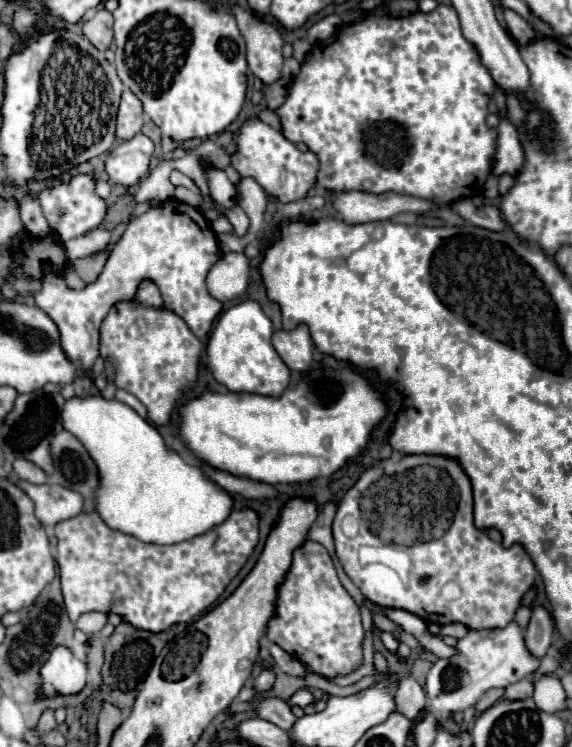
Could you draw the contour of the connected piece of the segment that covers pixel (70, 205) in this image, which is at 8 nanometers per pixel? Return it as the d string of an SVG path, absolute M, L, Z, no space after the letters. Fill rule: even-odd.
M75 176L67 184L55 186L39 194L43 214L49 222L51 232L63 242L63 236L81 236L101 224L105 218L105 202L93 194L93 178L91 176Z

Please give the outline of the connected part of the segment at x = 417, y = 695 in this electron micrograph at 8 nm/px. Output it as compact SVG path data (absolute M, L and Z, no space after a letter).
M407 672L401 680L401 688L397 690L397 710L409 720L415 720L423 708L425 708L425 692L411 678L411 672Z

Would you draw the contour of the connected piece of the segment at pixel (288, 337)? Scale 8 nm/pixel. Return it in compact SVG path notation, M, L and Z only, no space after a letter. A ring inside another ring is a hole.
M297 326L289 332L275 330L273 346L281 360L287 364L289 370L307 372L313 362L313 342L309 336L307 326Z

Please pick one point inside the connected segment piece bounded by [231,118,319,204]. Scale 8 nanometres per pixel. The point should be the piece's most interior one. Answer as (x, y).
(262, 152)

